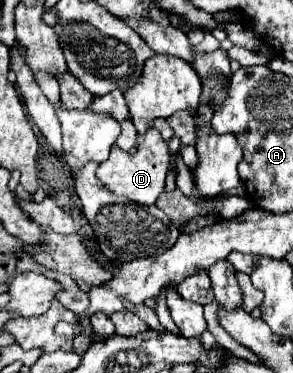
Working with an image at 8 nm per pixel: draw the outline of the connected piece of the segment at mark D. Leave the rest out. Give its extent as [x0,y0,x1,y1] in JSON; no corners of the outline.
[98,127,170,205]

